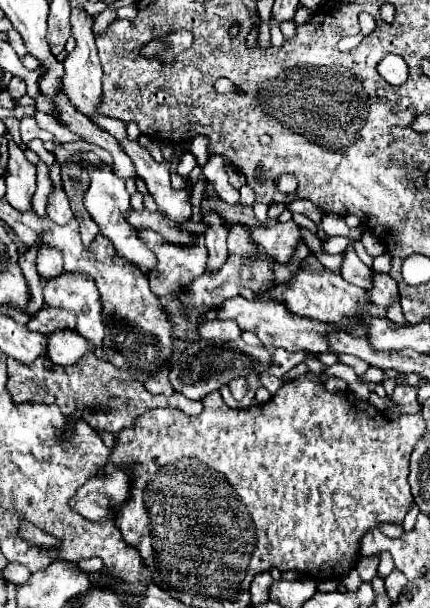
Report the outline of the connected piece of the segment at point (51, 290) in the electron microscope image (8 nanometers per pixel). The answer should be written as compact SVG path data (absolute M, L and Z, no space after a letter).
M69 272L51 278L43 288L43 302L47 306L75 310L77 334L89 340L95 348L101 348L101 340L105 336L105 318L93 278L87 274Z

